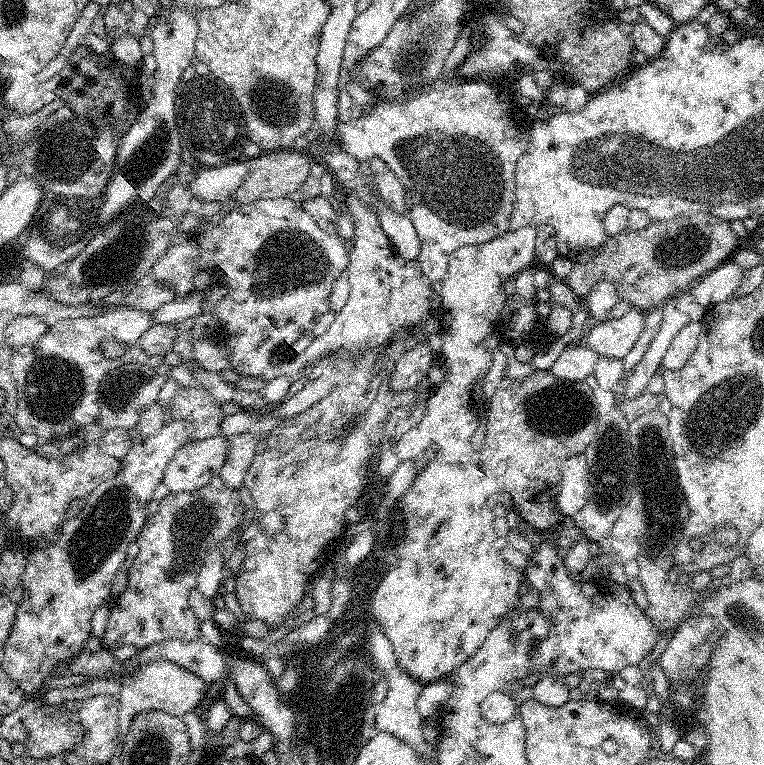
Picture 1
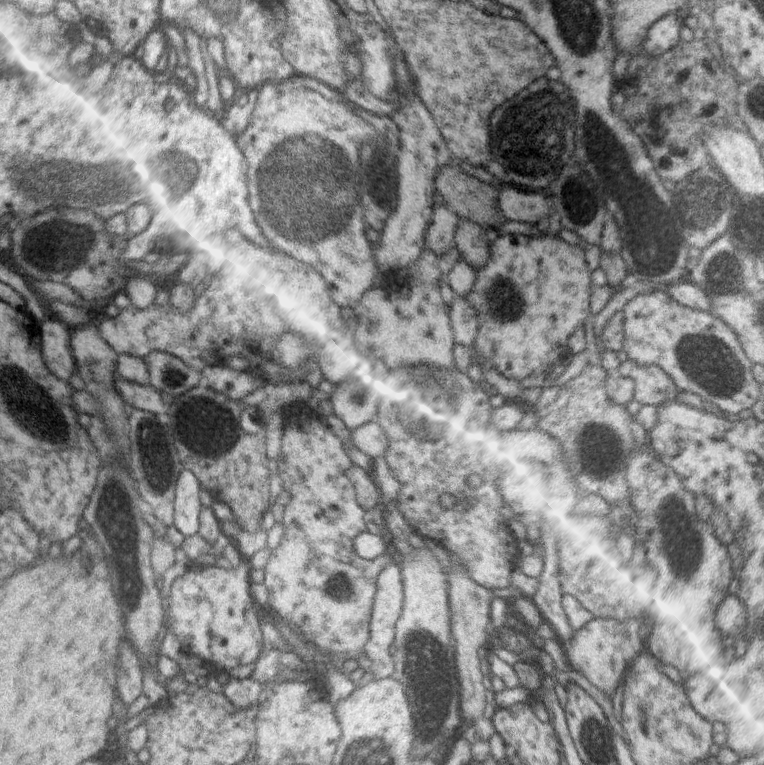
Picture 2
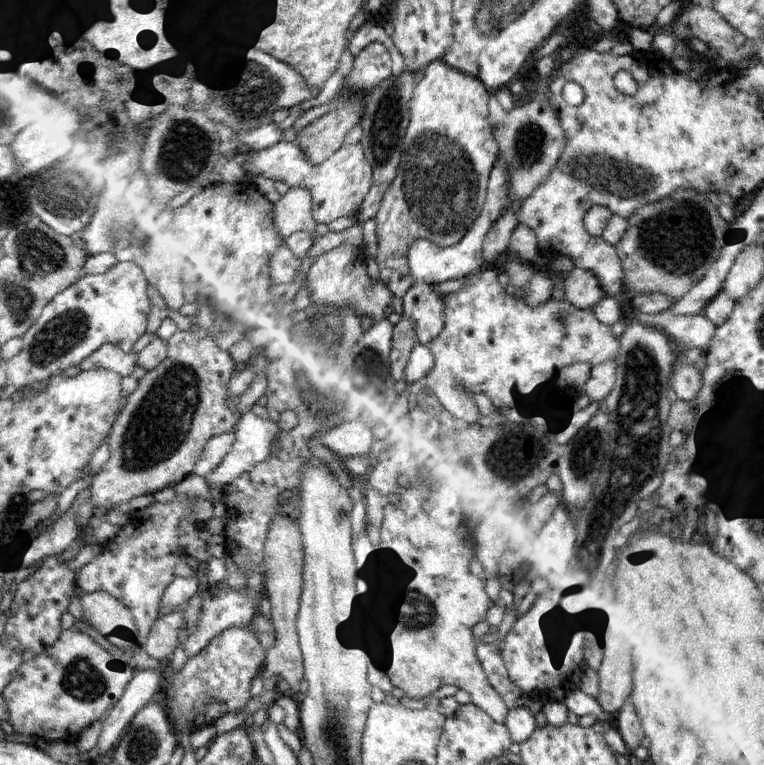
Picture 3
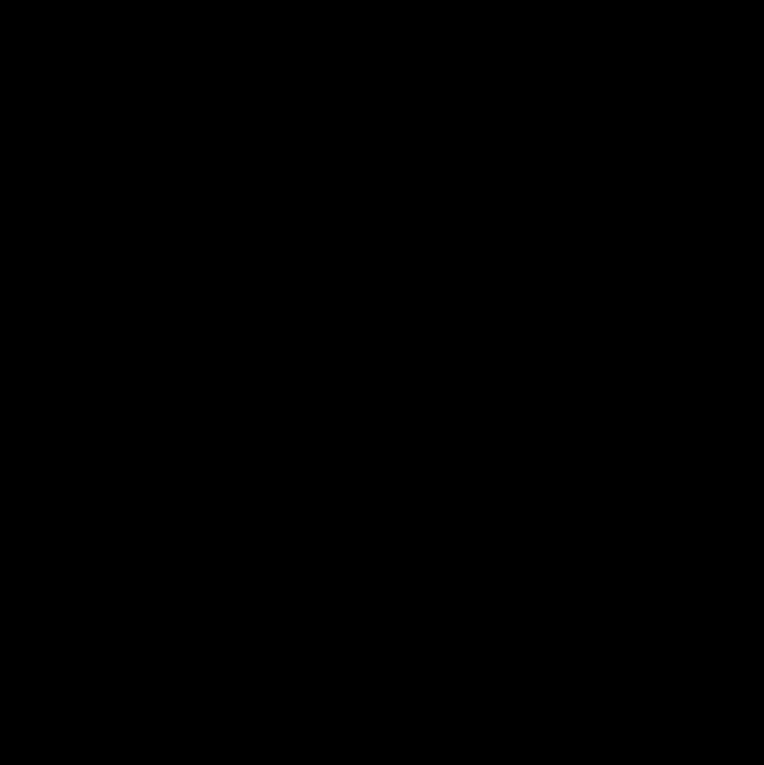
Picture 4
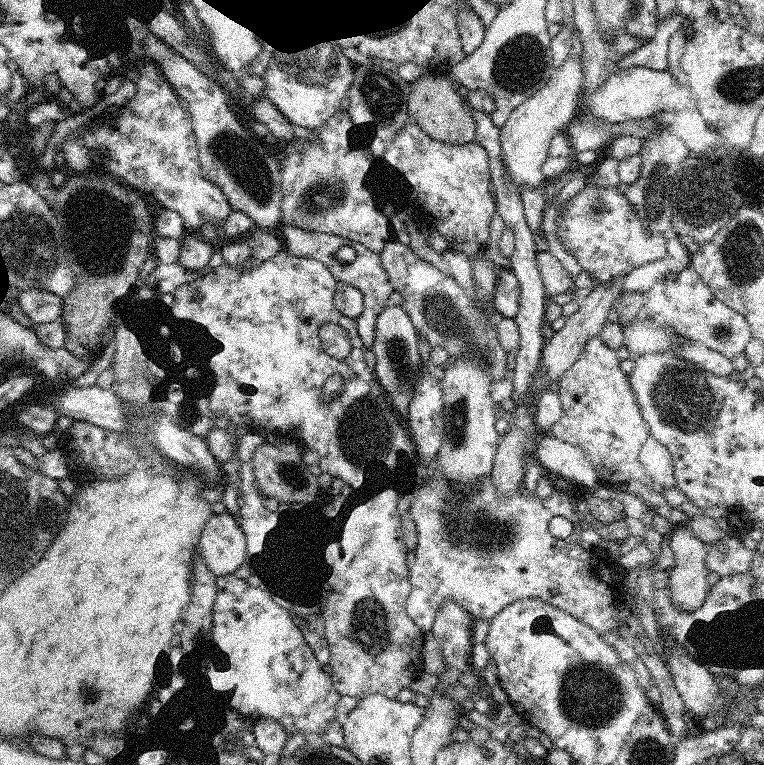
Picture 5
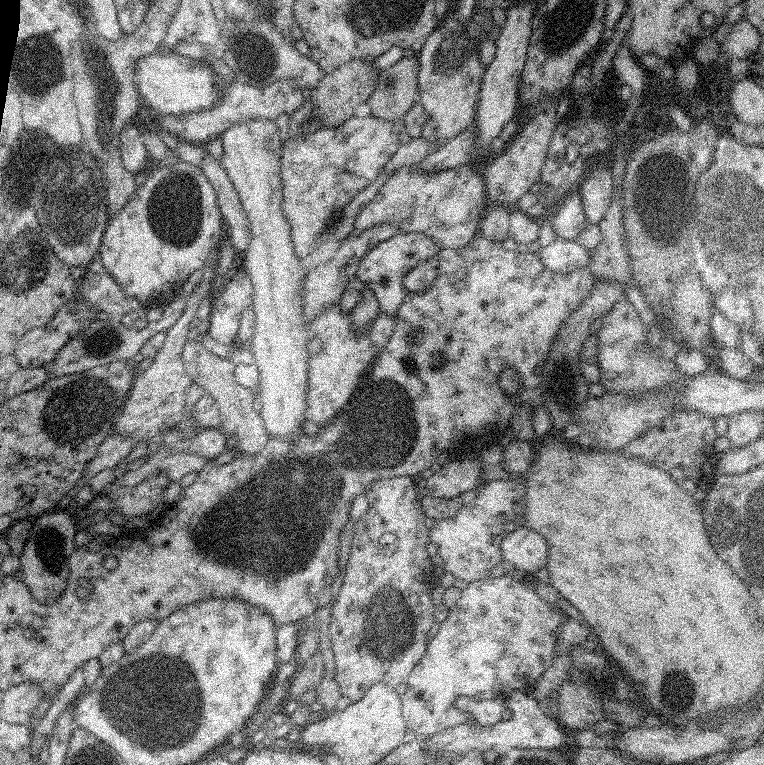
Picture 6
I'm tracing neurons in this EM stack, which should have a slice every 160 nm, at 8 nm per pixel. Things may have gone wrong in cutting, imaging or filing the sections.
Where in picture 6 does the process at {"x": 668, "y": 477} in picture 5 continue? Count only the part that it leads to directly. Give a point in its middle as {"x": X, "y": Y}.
{"x": 113, "y": 450}

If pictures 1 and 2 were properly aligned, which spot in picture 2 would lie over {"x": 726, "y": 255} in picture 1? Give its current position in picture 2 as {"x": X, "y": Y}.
{"x": 3, "y": 259}

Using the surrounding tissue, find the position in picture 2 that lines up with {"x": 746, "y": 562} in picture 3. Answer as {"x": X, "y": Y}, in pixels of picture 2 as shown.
{"x": 20, "y": 549}

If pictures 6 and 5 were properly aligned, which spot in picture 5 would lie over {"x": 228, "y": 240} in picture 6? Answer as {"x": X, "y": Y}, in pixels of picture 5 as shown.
{"x": 540, "y": 234}

